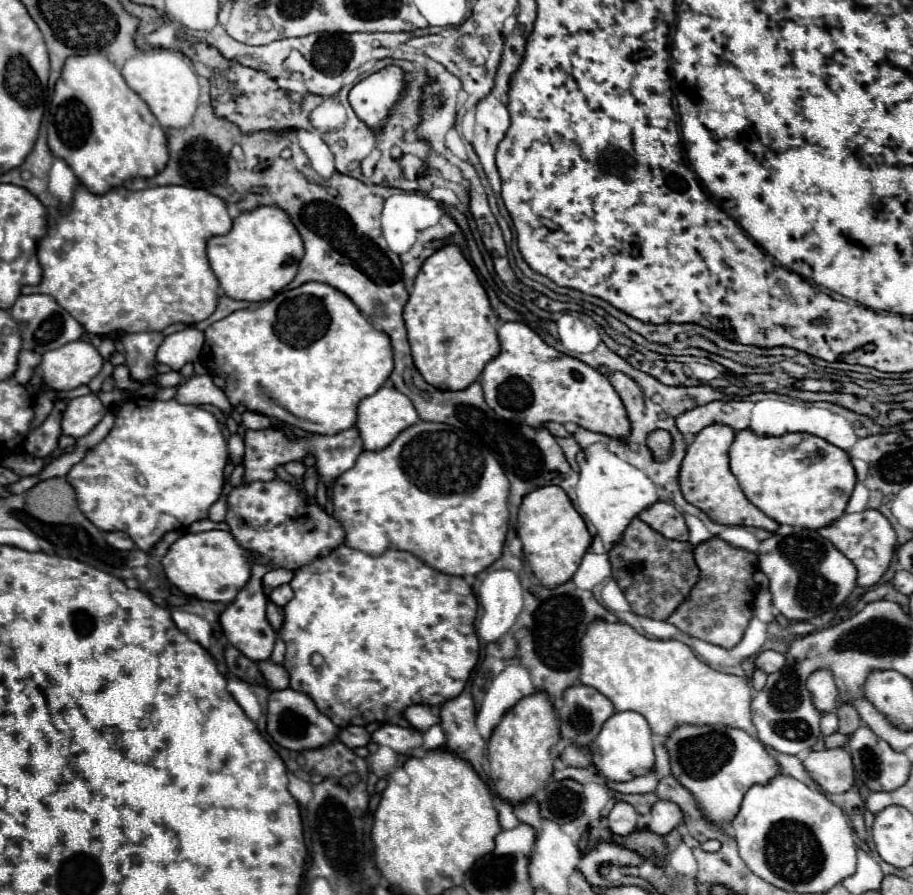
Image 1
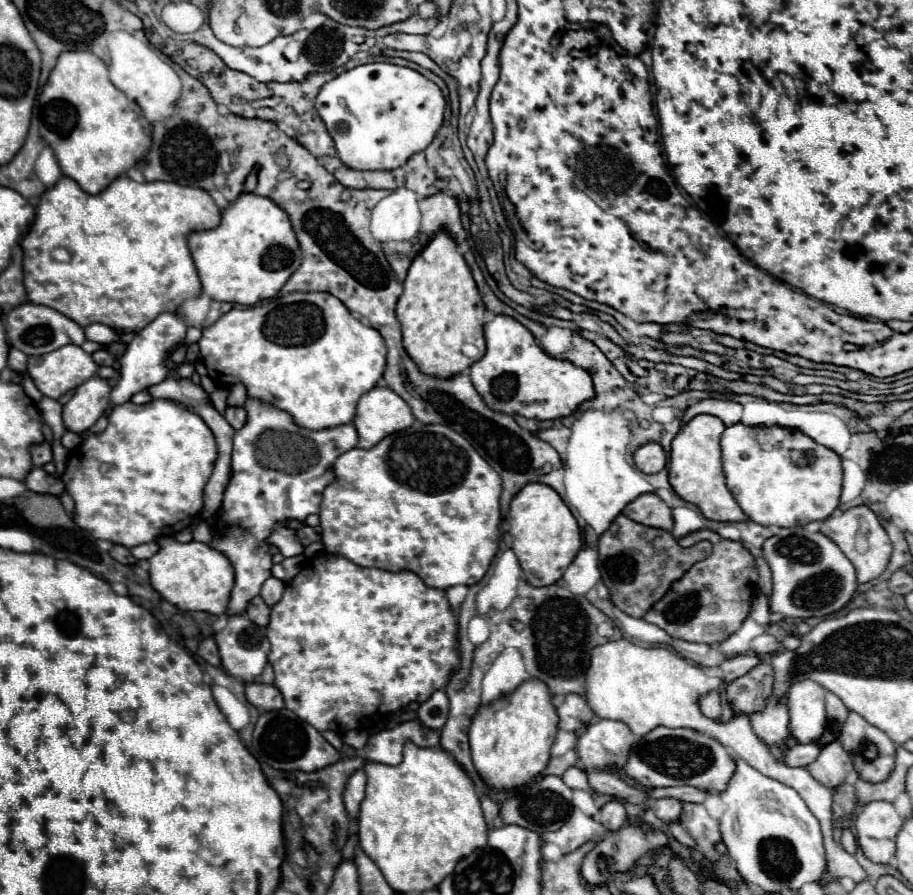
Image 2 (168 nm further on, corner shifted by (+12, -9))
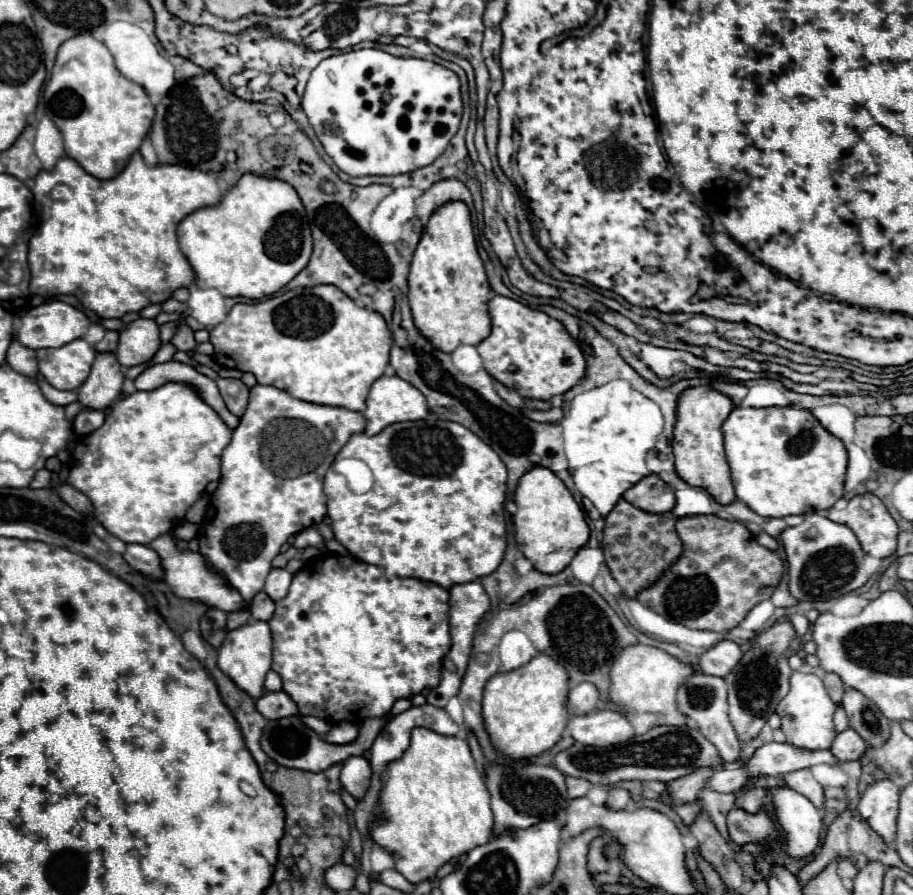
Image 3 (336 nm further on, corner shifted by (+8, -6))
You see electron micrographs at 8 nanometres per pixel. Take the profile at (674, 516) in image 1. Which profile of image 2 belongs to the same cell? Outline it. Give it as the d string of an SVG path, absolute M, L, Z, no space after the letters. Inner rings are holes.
M646 493L644 497L638 497L622 513L628 519L640 523L640 525L662 529L662 531L668 531L668 533L674 527L670 507L658 495L654 495L654 493Z

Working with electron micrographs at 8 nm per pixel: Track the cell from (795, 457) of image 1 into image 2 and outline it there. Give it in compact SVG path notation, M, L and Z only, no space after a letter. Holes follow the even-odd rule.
M732 425L726 427L720 439L722 447L722 467L726 475L726 485L734 495L740 509L758 525L764 527L804 527L812 521L828 519L838 507L842 491L842 465L840 457L828 447L818 445L810 437L794 429L764 429L764 427L746 427Z

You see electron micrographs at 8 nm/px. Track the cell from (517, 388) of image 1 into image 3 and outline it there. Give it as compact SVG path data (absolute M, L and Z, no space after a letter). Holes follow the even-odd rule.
M496 294L490 300L490 318L492 318L492 332L478 344L478 352L484 360L484 370L498 382L502 382L508 388L514 388L520 396L526 398L538 398L538 400L550 400L556 394L564 394L570 390L580 378L584 376L586 362L582 356L582 350L578 348L576 340L568 334L562 322L550 318L548 314L540 310L532 310L512 298Z

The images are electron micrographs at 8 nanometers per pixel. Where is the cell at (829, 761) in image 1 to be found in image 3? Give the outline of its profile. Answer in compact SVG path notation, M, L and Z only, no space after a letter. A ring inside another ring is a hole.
M846 728L840 732L832 744L832 754L840 758L842 762L850 760L860 760L862 754L866 752L866 742L860 738L860 734L852 728Z

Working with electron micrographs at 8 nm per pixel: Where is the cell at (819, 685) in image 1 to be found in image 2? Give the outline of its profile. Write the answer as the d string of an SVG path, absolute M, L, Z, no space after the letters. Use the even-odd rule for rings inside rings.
M808 679L792 685L788 693L790 729L798 743L814 743L826 731L824 693L822 685Z

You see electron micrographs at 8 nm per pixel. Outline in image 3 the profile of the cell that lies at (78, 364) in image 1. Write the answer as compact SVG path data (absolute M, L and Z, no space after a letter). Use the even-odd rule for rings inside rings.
M78 338L60 348L36 350L36 358L40 372L54 388L76 390L90 374L96 350L94 346Z

